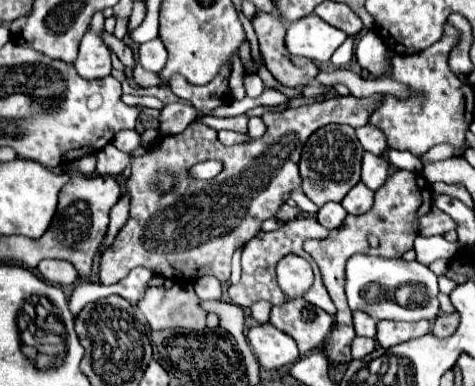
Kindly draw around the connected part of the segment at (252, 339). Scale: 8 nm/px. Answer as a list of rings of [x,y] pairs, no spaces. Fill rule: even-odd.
[[[272,324],[250,328],[248,342],[260,366],[266,370],[278,370],[282,366],[294,364],[300,358],[296,342],[278,328],[274,328]]]

